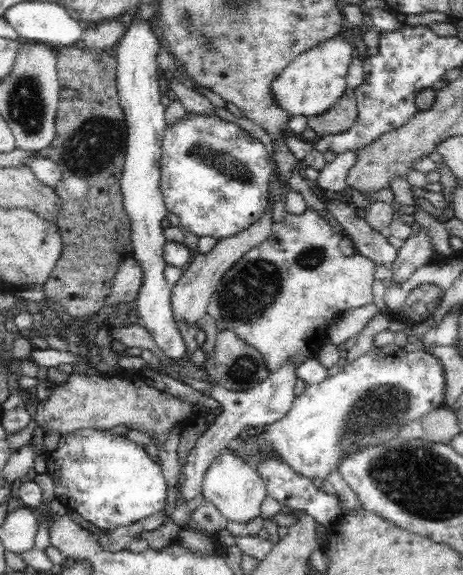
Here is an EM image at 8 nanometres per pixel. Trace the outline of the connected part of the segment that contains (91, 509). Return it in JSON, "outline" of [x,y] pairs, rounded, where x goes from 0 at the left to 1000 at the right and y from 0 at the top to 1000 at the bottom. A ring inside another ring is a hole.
{"outline":[[[177,746],[125,763],[125,777],[104,791],[104,823],[121,847],[121,871],[151,889],[164,889],[186,910],[199,910],[207,920],[246,923],[251,917],[281,917],[324,896],[354,889],[363,843],[350,823],[350,812],[315,788],[315,777],[281,767],[276,760],[246,757],[242,750]]]}

